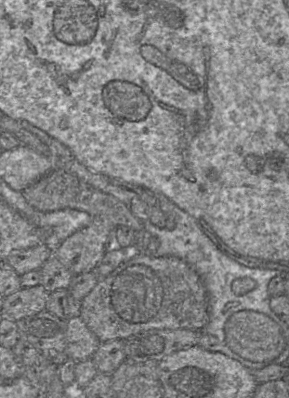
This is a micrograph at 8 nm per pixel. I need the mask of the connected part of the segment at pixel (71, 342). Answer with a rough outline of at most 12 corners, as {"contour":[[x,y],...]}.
{"contour":[[83,319],[66,321],[68,359],[92,359],[101,341]]}

